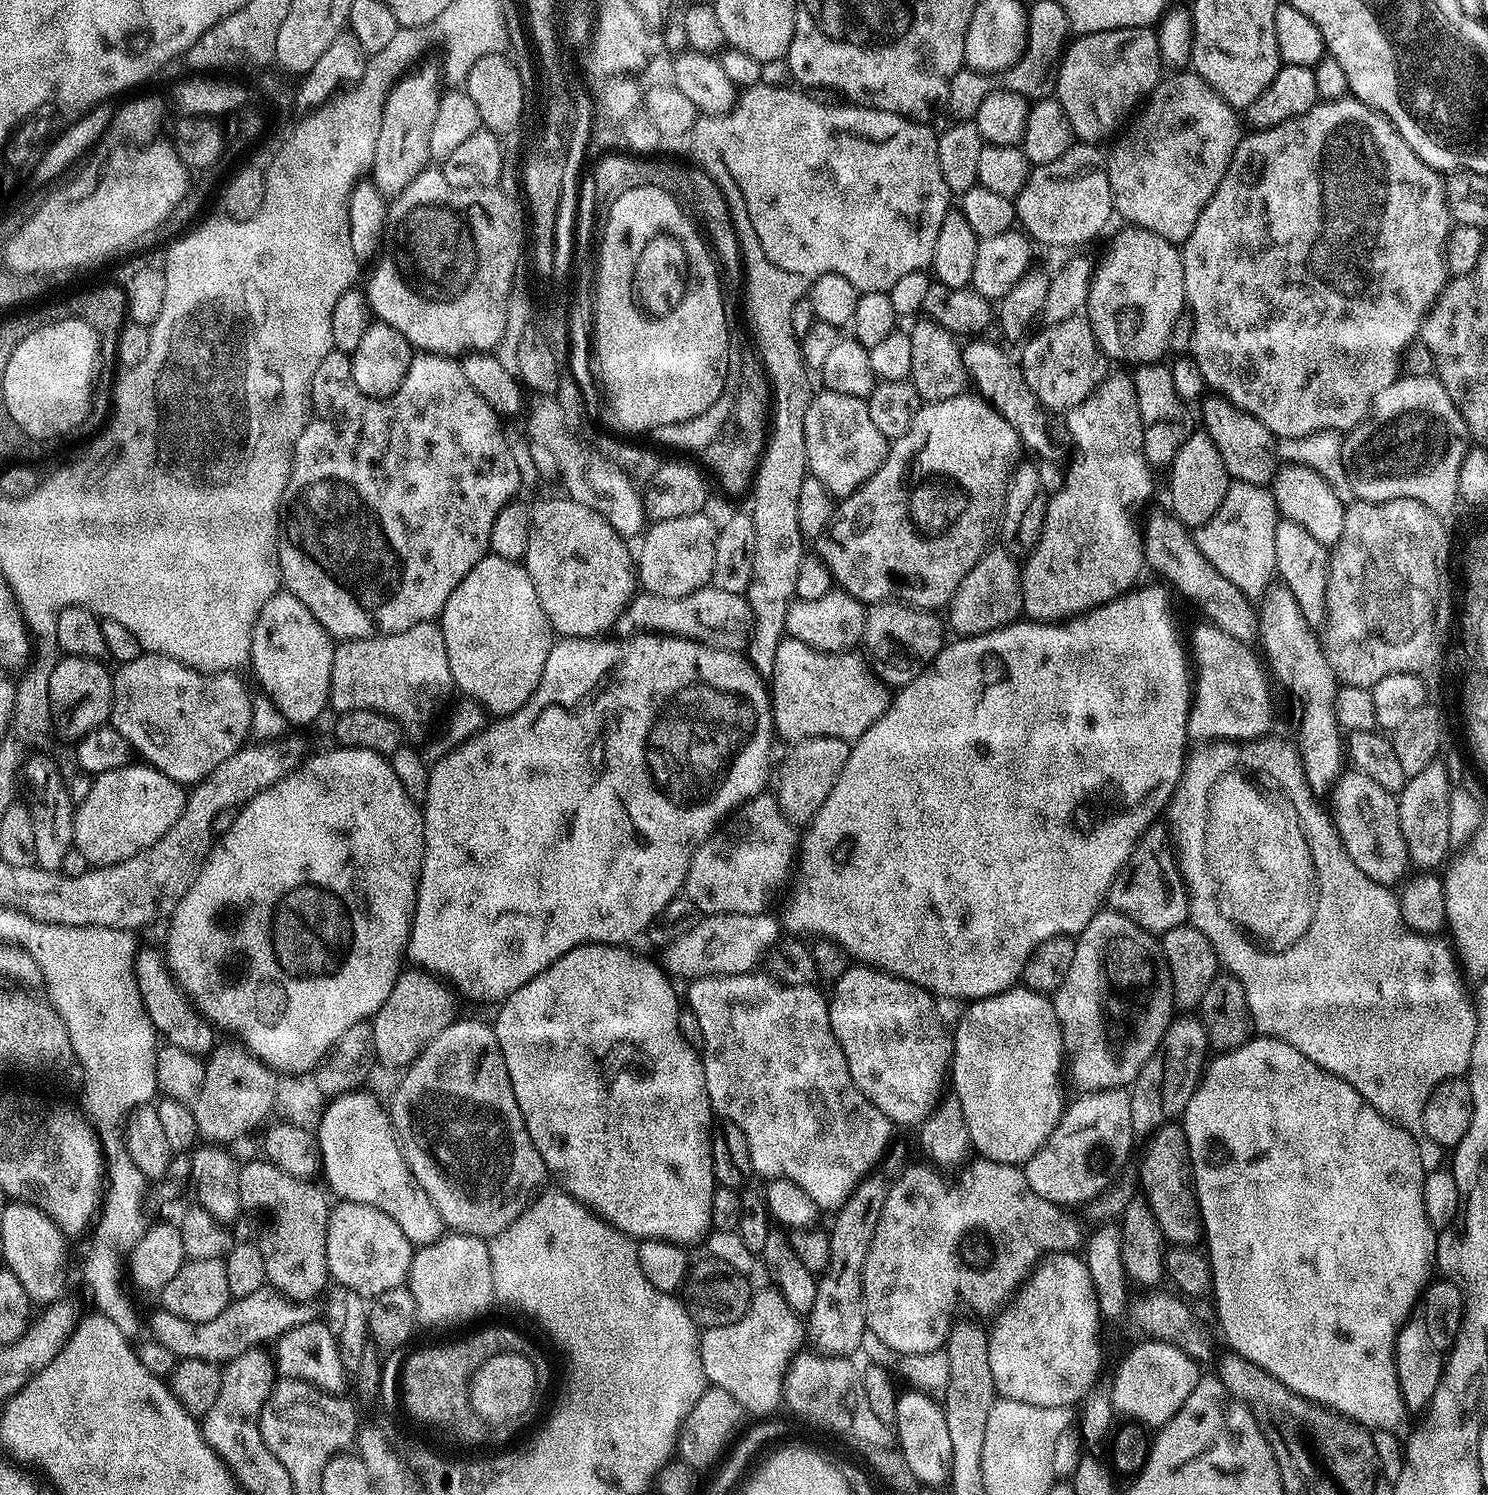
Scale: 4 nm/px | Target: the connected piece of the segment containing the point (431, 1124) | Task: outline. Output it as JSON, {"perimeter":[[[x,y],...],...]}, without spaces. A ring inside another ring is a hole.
{"perimeter":[[[457,1019],[442,1034],[438,1034],[431,1040],[424,1051],[403,1069],[404,1077],[400,1080],[400,1085],[396,1088],[396,1093],[392,1096],[390,1103],[390,1115],[392,1117],[392,1128],[396,1131],[396,1139],[400,1142],[400,1149],[404,1155],[404,1161],[408,1163],[408,1168],[414,1174],[418,1186],[426,1190],[426,1194],[434,1202],[440,1217],[444,1219],[445,1229],[461,1236],[478,1236],[481,1238],[491,1238],[497,1236],[522,1210],[528,1207],[530,1201],[541,1191],[544,1176],[549,1175],[548,1167],[544,1164],[542,1154],[534,1146],[530,1138],[530,1130],[526,1130],[526,1122],[522,1118],[522,1110],[518,1106],[518,1098],[514,1098],[514,1086],[510,1086],[510,1074],[506,1070],[506,1062],[502,1058],[502,1050],[498,1046],[498,1038],[491,1027],[488,1028],[480,1020]]]}

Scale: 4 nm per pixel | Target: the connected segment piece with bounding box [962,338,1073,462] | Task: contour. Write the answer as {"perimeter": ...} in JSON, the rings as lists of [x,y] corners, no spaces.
{"perimeter":[[[972,338],[963,345],[964,368],[968,372],[971,383],[976,383],[975,391],[992,404],[1014,426],[1021,445],[1028,448],[1040,460],[1063,461],[1067,452],[1073,451],[1072,436],[1068,425],[1057,413],[1049,412],[1042,401],[1026,386],[1026,378],[1022,374],[1019,363],[1012,360],[996,344],[984,340],[988,338]]]}

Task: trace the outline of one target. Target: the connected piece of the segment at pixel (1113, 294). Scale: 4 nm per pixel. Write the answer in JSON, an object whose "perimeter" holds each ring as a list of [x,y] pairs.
{"perimeter":[[[1124,226],[1109,242],[1108,249],[1104,252],[1104,261],[1095,265],[1088,291],[1086,318],[1105,356],[1113,361],[1125,360],[1131,366],[1163,361],[1164,352],[1169,351],[1171,331],[1174,330],[1178,316],[1184,311],[1186,301],[1181,249],[1150,230]]]}

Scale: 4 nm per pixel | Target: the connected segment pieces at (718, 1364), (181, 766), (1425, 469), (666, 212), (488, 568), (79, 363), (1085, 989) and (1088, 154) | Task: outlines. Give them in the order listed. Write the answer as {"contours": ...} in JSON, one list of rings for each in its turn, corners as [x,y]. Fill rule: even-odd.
{"contours":[[[[767,1287],[753,1295],[746,1314],[742,1314],[738,1322],[700,1332],[702,1370],[709,1385],[734,1394],[745,1413],[752,1415],[753,1412],[756,1418],[767,1417],[776,1407],[781,1407],[784,1375],[806,1340],[801,1317],[788,1305],[786,1298],[782,1298],[779,1288]]],[[[144,652],[134,662],[119,665],[112,672],[112,714],[111,727],[126,738],[129,749],[136,752],[151,767],[166,774],[174,782],[195,786],[205,780],[230,754],[245,747],[252,730],[254,702],[248,698],[238,676],[231,673],[205,674],[187,668],[169,656],[157,652]]],[[[1401,375],[1377,394],[1364,421],[1344,436],[1342,466],[1356,500],[1414,498],[1444,518],[1458,504],[1458,470],[1469,447],[1466,422],[1440,379]]],[[[638,186],[634,190],[626,190],[626,194],[618,194],[618,198],[613,204],[607,205],[608,221],[604,224],[604,237],[600,240],[600,265],[599,262],[594,268],[594,281],[596,280],[596,304],[594,303],[594,356],[598,361],[598,370],[606,378],[606,390],[612,392],[612,404],[614,405],[614,414],[619,414],[621,422],[625,426],[642,426],[646,430],[651,430],[658,426],[669,425],[668,420],[674,418],[677,420],[692,419],[698,414],[702,414],[704,410],[709,410],[714,405],[715,400],[720,393],[720,376],[718,370],[722,368],[724,358],[724,316],[720,316],[720,303],[726,299],[725,293],[720,292],[720,282],[722,283],[721,273],[718,271],[718,265],[710,251],[709,245],[706,243],[705,237],[702,235],[701,229],[697,227],[692,220],[683,212],[681,201],[674,199],[669,192],[654,186]]],[[[483,556],[454,586],[438,623],[446,642],[452,683],[496,718],[511,716],[534,694],[554,643],[552,624],[538,602],[523,563]]],[[[54,322],[53,328],[34,330],[22,342],[18,342],[12,364],[6,370],[6,398],[8,408],[12,408],[12,416],[28,428],[28,432],[36,432],[33,441],[47,442],[55,436],[64,436],[81,427],[91,409],[93,388],[98,383],[96,368],[101,367],[100,355],[96,353],[96,336],[84,328],[83,322]]],[[[1101,910],[1096,913],[1094,918],[1090,918],[1088,925],[1075,937],[1075,941],[1074,963],[1070,965],[1070,971],[1066,973],[1066,982],[1062,982],[1062,986],[1054,993],[1058,1022],[1064,1035],[1066,1076],[1068,1072],[1069,1078],[1072,1079],[1073,1086],[1077,1088],[1075,1091],[1080,1094],[1085,1092],[1101,1092],[1101,1090],[1110,1090],[1111,1088],[1128,1088],[1132,1080],[1138,1078],[1142,1066],[1146,1066],[1150,1054],[1154,1054],[1158,1042],[1162,1042],[1162,1034],[1166,1034],[1168,1023],[1174,1019],[1172,979],[1170,978],[1170,970],[1164,957],[1164,951],[1160,949],[1159,939],[1157,939],[1153,933],[1142,930],[1130,918],[1126,918],[1120,912],[1111,910]]],[[[1073,143],[1073,146],[1070,150],[1066,150],[1066,154],[1062,154],[1062,158],[1054,158],[1054,162],[1046,162],[1045,164],[1035,165],[1028,173],[1028,181],[1026,186],[1022,186],[1022,194],[1018,194],[1014,201],[1016,205],[1016,218],[1019,224],[1019,227],[1023,229],[1025,233],[1037,245],[1040,244],[1049,244],[1052,248],[1072,248],[1075,244],[1084,244],[1087,240],[1092,240],[1104,227],[1108,224],[1108,219],[1113,219],[1114,209],[1112,206],[1112,191],[1110,190],[1110,178],[1108,177],[1108,166],[1106,163],[1105,153],[1102,151],[1099,152],[1100,148],[1097,147],[1095,143]]]]}

